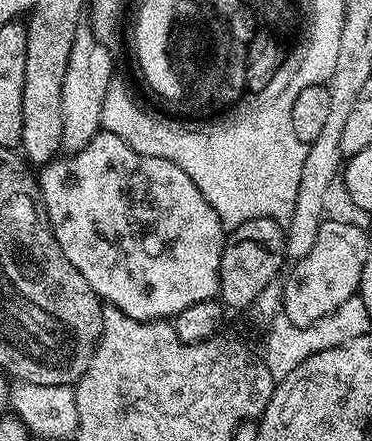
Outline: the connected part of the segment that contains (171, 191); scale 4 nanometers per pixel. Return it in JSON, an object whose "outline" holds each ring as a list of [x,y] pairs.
{"outline":[[[101,129],[95,134],[93,141],[89,141],[89,145],[85,145],[85,149],[68,154],[66,157],[56,157],[40,171],[43,172],[38,172],[37,175],[39,195],[43,210],[47,212],[47,222],[50,223],[51,231],[61,245],[61,253],[65,253],[65,257],[69,257],[69,261],[73,261],[77,273],[81,273],[81,277],[85,277],[85,281],[89,281],[89,285],[100,300],[121,309],[121,313],[134,319],[167,321],[177,313],[181,313],[181,309],[189,309],[189,305],[195,305],[197,301],[209,301],[218,296],[225,228],[217,217],[213,205],[209,205],[209,201],[205,201],[205,197],[201,197],[201,189],[197,189],[197,185],[193,185],[193,181],[189,181],[186,173],[182,169],[177,169],[177,165],[173,165],[173,161],[165,161],[161,157],[145,157],[141,153],[137,153],[137,149],[129,149],[129,145],[125,145],[125,141],[121,141],[121,137],[113,137],[113,133]]]}

